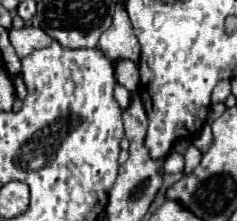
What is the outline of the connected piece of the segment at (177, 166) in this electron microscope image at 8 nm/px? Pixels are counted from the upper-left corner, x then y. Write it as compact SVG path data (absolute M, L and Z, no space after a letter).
M169 154L165 158L165 172L181 172L183 170L183 156L181 154Z

